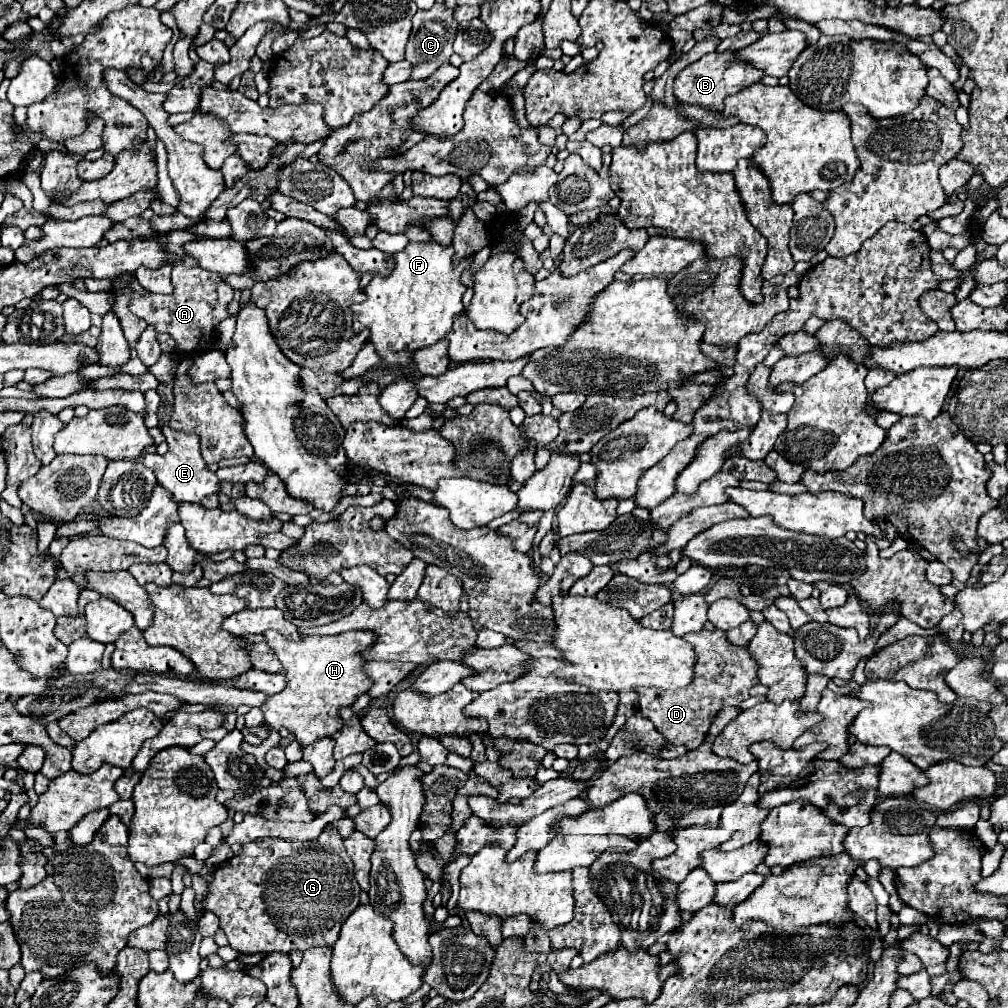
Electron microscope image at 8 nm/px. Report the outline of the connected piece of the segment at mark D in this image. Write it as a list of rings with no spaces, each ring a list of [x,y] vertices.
[[[700,630],[684,636],[694,652],[696,652],[696,664],[694,664],[694,678],[686,686],[686,690],[658,690],[658,688],[640,688],[640,714],[648,720],[652,720],[654,728],[668,740],[672,746],[686,746],[688,750],[698,748],[704,742],[704,734],[708,732],[708,726],[712,724],[712,718],[718,714],[718,710],[726,704],[738,706],[742,704],[750,694],[748,690],[758,684],[754,660],[750,658],[746,646],[734,646],[726,640],[722,630]]]

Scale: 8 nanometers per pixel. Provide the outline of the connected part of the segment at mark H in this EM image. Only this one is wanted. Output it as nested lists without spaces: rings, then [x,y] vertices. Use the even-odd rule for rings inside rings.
[[[270,630],[264,632],[266,644],[278,656],[286,674],[286,688],[278,694],[266,698],[260,706],[264,712],[264,728],[268,732],[280,732],[286,728],[298,742],[300,748],[316,742],[318,738],[330,738],[338,732],[344,722],[338,716],[338,710],[350,706],[356,696],[364,694],[372,682],[366,678],[360,658],[360,652],[374,642],[370,632],[344,632],[338,636],[302,636],[298,642],[282,638],[282,634]]]

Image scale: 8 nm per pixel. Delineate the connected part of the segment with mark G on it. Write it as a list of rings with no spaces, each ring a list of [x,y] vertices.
[[[328,824],[318,838],[308,842],[264,838],[244,845],[240,854],[214,870],[214,878],[208,886],[210,894],[204,900],[204,910],[210,910],[220,918],[220,928],[226,932],[230,946],[242,954],[288,954],[292,950],[304,952],[312,946],[332,948],[340,926],[360,904],[360,886],[354,878],[354,864],[344,850],[336,824]]]

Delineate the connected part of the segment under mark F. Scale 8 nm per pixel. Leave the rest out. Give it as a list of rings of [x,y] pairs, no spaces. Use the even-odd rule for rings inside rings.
[[[436,240],[408,242],[408,246],[392,256],[394,268],[390,274],[374,274],[372,282],[364,288],[368,300],[354,304],[354,332],[370,328],[370,342],[374,342],[384,366],[406,366],[412,360],[412,352],[426,348],[442,340],[450,330],[456,314],[464,310],[462,296],[466,286],[460,276],[472,266],[474,256],[464,256],[454,264],[452,244],[442,246]],[[410,346],[410,350],[404,350]]]

